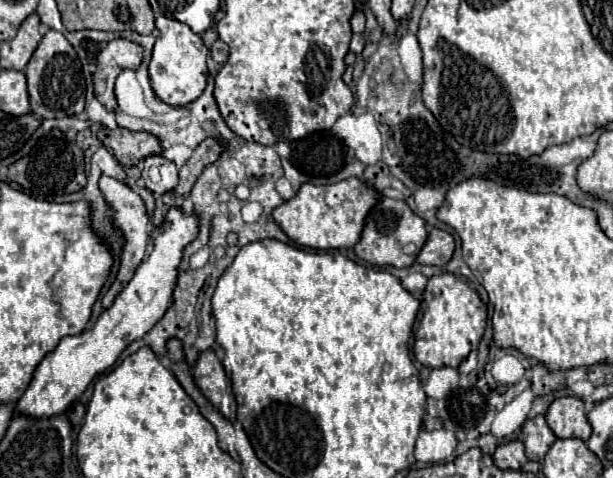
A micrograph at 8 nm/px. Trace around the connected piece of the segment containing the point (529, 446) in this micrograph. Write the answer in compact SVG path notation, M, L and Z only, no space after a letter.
M535 416L533 420L527 420L521 428L521 438L525 444L527 458L533 462L543 462L545 454L557 440L545 422L545 416Z

